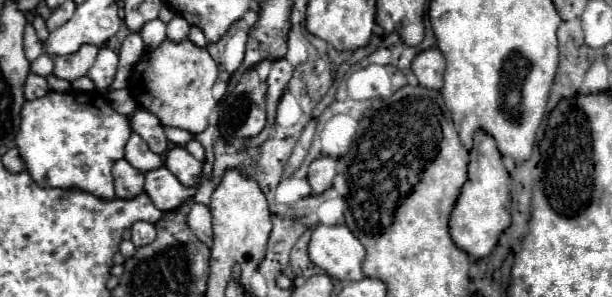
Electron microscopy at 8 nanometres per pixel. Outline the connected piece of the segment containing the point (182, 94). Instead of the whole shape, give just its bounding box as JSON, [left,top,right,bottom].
[129,40,217,134]

